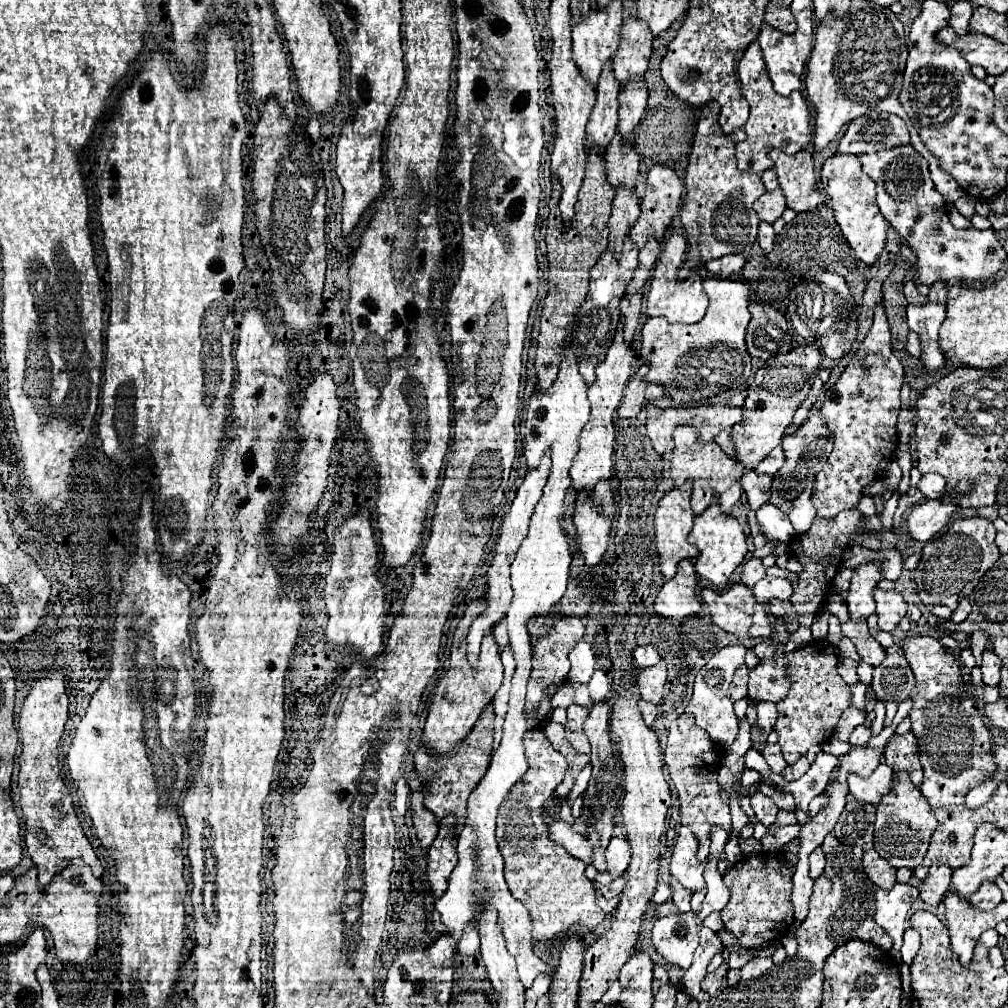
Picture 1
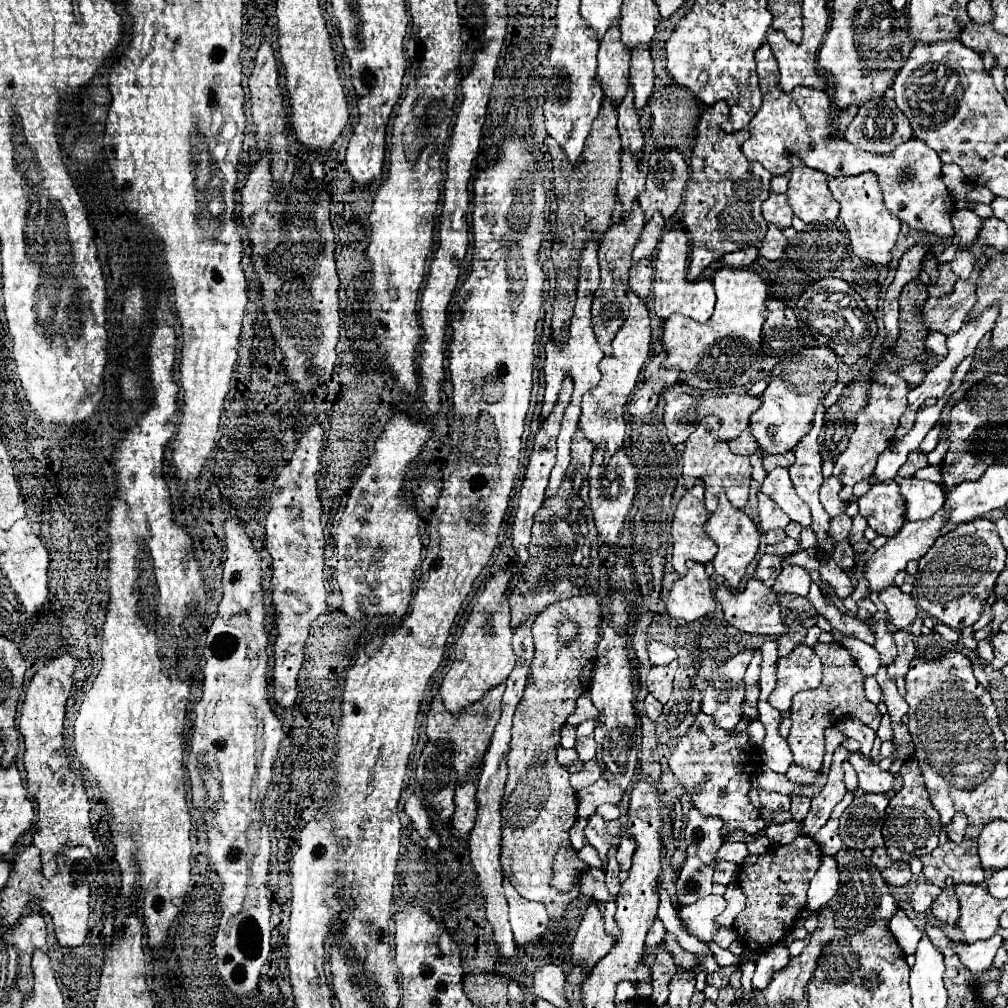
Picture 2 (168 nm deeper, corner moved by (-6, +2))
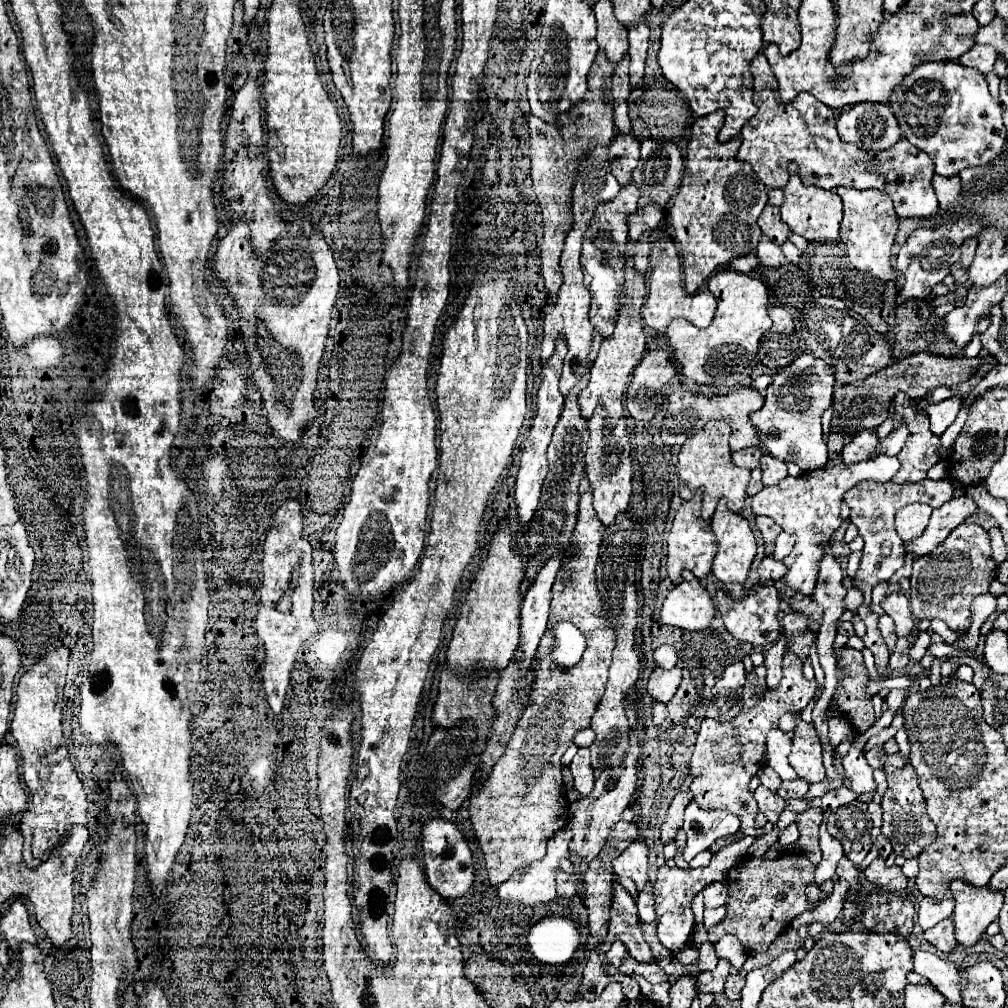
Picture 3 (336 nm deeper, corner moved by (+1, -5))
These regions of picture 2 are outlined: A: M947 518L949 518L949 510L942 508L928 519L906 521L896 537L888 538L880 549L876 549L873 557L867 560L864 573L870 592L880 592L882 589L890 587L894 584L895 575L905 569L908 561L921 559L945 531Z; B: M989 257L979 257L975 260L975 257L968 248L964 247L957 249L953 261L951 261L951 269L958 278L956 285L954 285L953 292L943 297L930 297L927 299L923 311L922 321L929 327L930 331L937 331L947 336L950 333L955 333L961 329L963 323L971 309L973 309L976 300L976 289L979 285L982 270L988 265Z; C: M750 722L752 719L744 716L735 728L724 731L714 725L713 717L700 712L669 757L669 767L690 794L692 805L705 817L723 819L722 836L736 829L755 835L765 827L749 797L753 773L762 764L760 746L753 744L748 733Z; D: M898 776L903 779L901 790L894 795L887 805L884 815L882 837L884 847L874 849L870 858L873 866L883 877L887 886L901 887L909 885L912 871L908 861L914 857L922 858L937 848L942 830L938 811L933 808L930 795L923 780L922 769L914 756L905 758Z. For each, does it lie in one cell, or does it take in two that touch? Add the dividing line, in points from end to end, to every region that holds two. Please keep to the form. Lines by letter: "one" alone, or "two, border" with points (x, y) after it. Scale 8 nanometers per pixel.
A: one
B: two, border (975, 260), (970, 275), (965, 278), (958, 278)
C: one
D: two, border (883, 848), (894, 860), (907, 861)

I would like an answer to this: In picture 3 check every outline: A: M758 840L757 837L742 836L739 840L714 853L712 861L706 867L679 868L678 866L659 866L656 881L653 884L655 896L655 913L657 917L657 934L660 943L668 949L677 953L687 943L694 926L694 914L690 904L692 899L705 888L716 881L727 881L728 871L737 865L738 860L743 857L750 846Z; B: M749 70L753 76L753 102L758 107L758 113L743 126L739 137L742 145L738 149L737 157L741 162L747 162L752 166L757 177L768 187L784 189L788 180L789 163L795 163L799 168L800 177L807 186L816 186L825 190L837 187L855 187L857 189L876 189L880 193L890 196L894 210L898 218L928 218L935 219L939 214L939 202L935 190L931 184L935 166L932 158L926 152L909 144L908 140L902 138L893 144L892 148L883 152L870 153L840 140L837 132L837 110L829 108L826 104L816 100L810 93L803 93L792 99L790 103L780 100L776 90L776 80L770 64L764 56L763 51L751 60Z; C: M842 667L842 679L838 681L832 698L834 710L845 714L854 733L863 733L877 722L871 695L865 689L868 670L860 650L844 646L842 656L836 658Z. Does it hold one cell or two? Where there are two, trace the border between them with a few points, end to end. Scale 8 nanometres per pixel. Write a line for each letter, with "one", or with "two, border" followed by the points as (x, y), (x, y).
A: one
B: one
C: one

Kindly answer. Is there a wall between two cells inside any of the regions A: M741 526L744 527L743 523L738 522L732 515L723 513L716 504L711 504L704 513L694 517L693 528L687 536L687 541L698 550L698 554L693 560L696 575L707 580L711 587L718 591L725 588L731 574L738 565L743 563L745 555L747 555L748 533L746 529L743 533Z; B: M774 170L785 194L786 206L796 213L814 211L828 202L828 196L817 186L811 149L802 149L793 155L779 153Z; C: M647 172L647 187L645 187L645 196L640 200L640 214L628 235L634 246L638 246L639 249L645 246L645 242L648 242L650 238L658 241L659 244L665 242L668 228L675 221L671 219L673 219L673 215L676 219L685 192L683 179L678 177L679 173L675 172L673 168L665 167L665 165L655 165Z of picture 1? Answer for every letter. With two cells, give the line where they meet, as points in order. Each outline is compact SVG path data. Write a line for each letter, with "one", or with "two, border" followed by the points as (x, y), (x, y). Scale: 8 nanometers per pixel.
A: one
B: one
C: one

